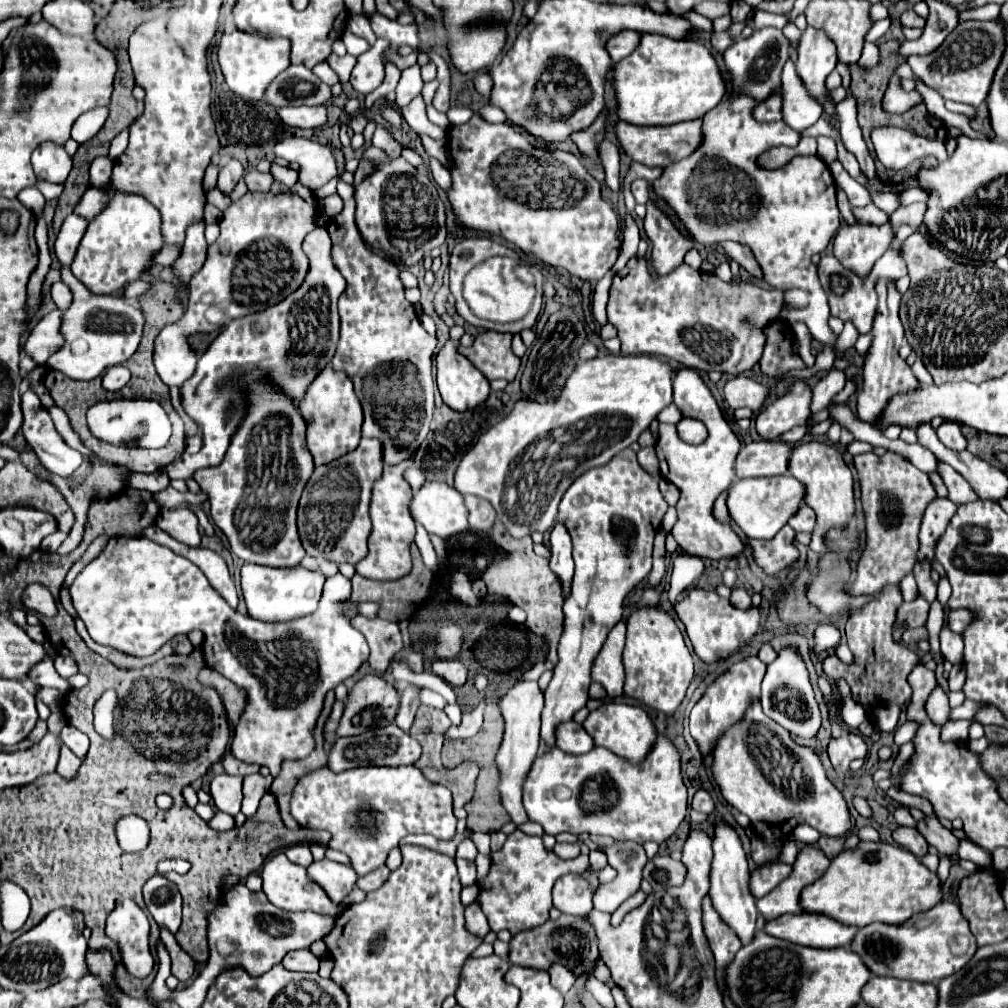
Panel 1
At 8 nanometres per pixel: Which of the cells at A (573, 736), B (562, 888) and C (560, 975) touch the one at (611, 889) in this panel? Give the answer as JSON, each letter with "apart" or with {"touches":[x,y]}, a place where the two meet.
{"A":"apart","B":{"touches":[592,896]},"C":"apart"}

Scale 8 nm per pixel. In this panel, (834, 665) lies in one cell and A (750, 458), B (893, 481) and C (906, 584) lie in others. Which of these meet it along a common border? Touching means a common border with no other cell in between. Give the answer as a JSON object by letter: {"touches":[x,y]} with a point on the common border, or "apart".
{"A":"apart","B":{"touches":[885,586]},"C":{"touches":[901,593]}}

